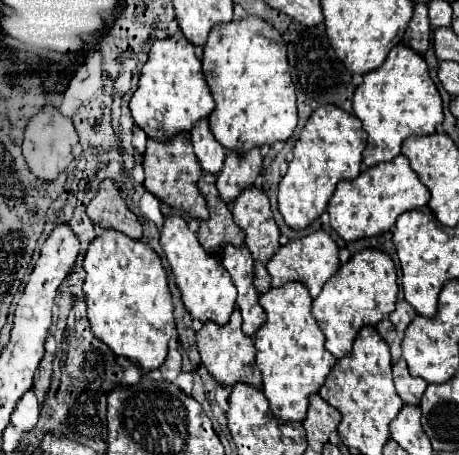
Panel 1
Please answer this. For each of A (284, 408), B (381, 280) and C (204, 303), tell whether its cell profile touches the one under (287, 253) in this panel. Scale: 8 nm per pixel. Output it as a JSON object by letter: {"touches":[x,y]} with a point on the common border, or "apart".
{"A":{"touches":[298,282]},"B":{"touches":[325,282]},"C":"apart"}

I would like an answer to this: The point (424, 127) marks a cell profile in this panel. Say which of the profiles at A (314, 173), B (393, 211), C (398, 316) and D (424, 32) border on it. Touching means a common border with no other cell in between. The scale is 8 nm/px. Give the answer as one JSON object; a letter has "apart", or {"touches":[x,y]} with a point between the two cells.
{"A":{"touches":[364,132]},"B":{"touches":[385,161]},"C":"apart","D":{"touches":[411,47]}}

